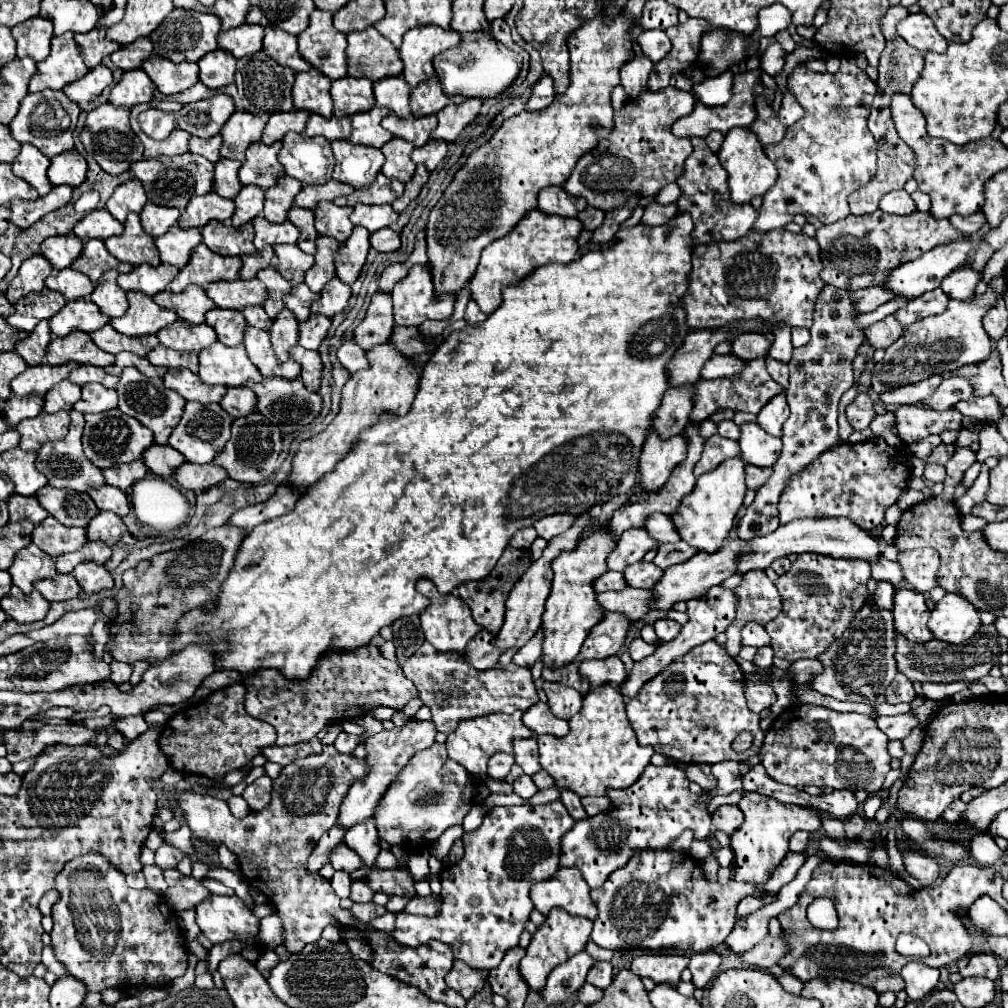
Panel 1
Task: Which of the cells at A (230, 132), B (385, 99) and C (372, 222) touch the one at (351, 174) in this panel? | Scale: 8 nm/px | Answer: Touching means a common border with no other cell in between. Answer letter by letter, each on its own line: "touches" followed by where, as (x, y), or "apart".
A: apart
B: apart
C: apart

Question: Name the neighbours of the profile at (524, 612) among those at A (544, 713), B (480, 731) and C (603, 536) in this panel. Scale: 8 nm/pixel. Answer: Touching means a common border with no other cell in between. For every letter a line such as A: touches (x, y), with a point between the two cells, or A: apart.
A: apart
B: apart
C: touches (552, 571)

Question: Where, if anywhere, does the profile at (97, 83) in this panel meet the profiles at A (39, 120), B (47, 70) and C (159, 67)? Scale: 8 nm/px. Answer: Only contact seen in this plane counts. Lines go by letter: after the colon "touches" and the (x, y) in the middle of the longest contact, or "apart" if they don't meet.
A: touches (70, 99)
B: touches (75, 80)
C: apart

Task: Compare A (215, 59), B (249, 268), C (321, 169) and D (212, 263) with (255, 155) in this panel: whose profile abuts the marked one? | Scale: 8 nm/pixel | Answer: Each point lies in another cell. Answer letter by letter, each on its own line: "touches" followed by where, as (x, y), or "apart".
A: apart
B: apart
C: touches (279, 160)
D: apart

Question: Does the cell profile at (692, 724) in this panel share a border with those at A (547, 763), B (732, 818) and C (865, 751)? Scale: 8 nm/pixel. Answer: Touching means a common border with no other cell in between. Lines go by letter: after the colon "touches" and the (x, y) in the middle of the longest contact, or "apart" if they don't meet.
A: touches (634, 731)
B: apart
C: touches (762, 743)

